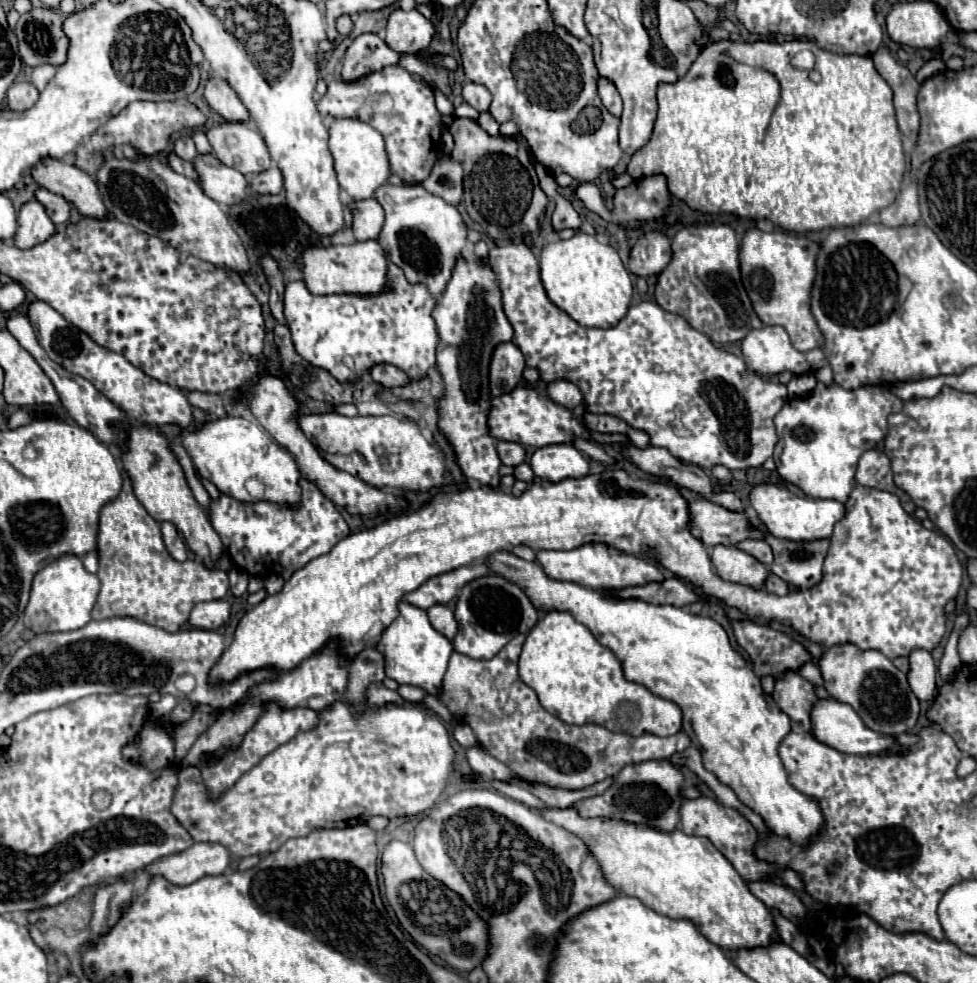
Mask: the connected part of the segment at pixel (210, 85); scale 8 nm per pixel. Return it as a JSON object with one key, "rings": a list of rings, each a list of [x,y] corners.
{"rings":[[[211,77],[205,85],[205,99],[209,107],[219,113],[225,121],[247,121],[249,111],[239,99],[239,95],[231,89],[231,85],[221,77]]]}

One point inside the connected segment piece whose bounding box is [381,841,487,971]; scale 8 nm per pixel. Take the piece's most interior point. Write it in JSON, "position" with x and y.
{"position":[439,920]}

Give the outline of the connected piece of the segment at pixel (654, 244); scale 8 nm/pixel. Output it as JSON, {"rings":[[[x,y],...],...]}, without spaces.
{"rings":[[[663,231],[645,233],[631,249],[629,271],[637,277],[659,275],[671,261],[671,241]]]}

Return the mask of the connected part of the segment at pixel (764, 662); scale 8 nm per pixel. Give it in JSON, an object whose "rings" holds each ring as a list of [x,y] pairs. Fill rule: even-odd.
{"rings":[[[737,621],[733,629],[737,643],[753,659],[753,669],[759,677],[763,675],[777,677],[787,669],[797,671],[805,661],[811,659],[801,643],[767,625]]]}

